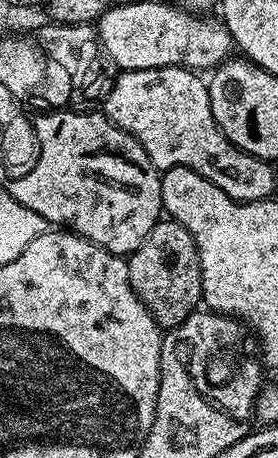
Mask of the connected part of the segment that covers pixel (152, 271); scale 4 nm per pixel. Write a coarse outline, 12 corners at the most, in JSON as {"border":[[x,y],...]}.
{"border":[[162,218],[128,256],[131,289],[163,329],[201,298],[195,237]]}

